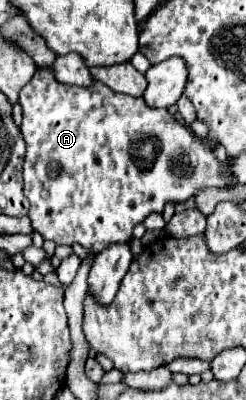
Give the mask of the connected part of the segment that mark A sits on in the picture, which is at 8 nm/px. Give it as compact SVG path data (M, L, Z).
M38 68L34 78L20 90L20 104L22 104L22 112L24 112L24 120L20 124L20 130L24 134L26 140L26 156L24 156L24 194L30 200L30 210L28 216L32 220L32 228L38 230L44 240L54 240L56 244L64 244L64 246L72 246L74 242L82 244L84 248L92 248L94 252L104 250L106 246L114 244L114 242L128 242L132 238L132 230L138 222L142 222L148 214L152 212L162 212L166 202L184 202L188 198L192 198L198 190L202 188L226 188L226 180L220 174L220 164L216 160L216 156L212 154L212 150L198 140L186 126L182 126L178 120L174 120L172 114L168 114L168 110L164 108L150 108L144 98L132 98L126 94L116 94L110 88L106 88L102 82L94 82L90 88L82 88L82 86L70 86L70 84L62 84L54 78L54 70L48 68Z

